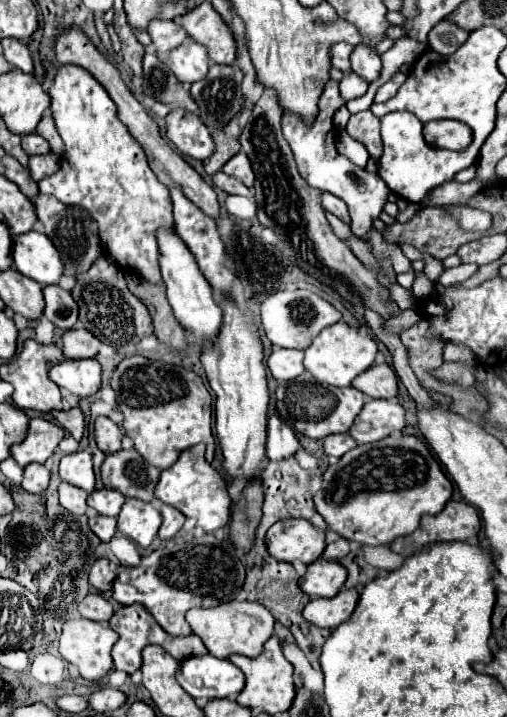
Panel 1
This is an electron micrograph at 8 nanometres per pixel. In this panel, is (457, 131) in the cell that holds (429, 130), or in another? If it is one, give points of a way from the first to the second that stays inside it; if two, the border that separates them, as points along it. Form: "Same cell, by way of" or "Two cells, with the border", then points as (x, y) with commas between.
Same cell, by way of (457, 128)

